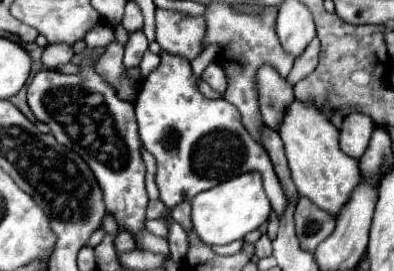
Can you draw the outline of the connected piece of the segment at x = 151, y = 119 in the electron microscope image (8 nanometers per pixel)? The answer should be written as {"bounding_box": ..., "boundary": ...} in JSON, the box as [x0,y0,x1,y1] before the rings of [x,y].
{"bounding_box":[134,52,286,216],"boundary":[[[168,52],[160,54],[162,64],[142,84],[134,102],[138,134],[146,150],[156,158],[156,186],[166,208],[174,208],[196,194],[214,188],[242,172],[260,172],[264,192],[270,198],[272,210],[282,216],[286,208],[284,190],[274,174],[266,150],[248,136],[240,122],[240,112],[224,98],[208,100],[196,88],[196,76],[190,62]]]}

